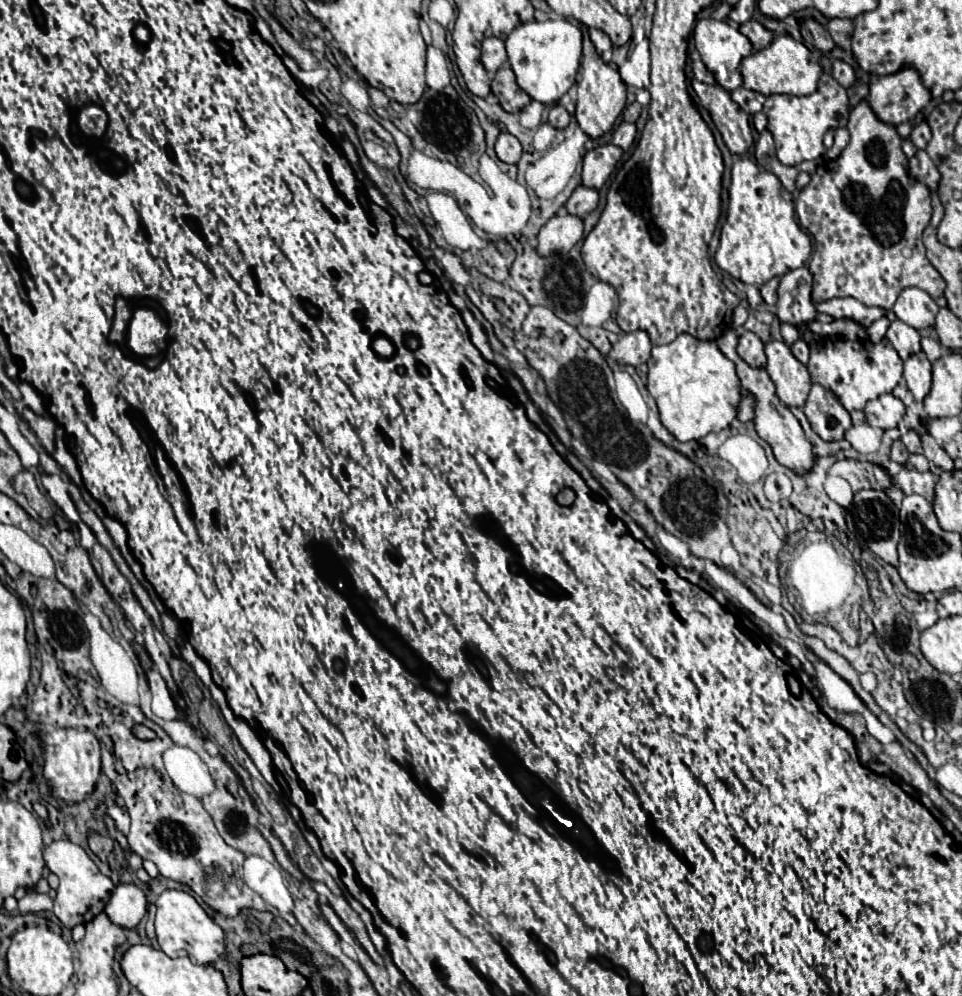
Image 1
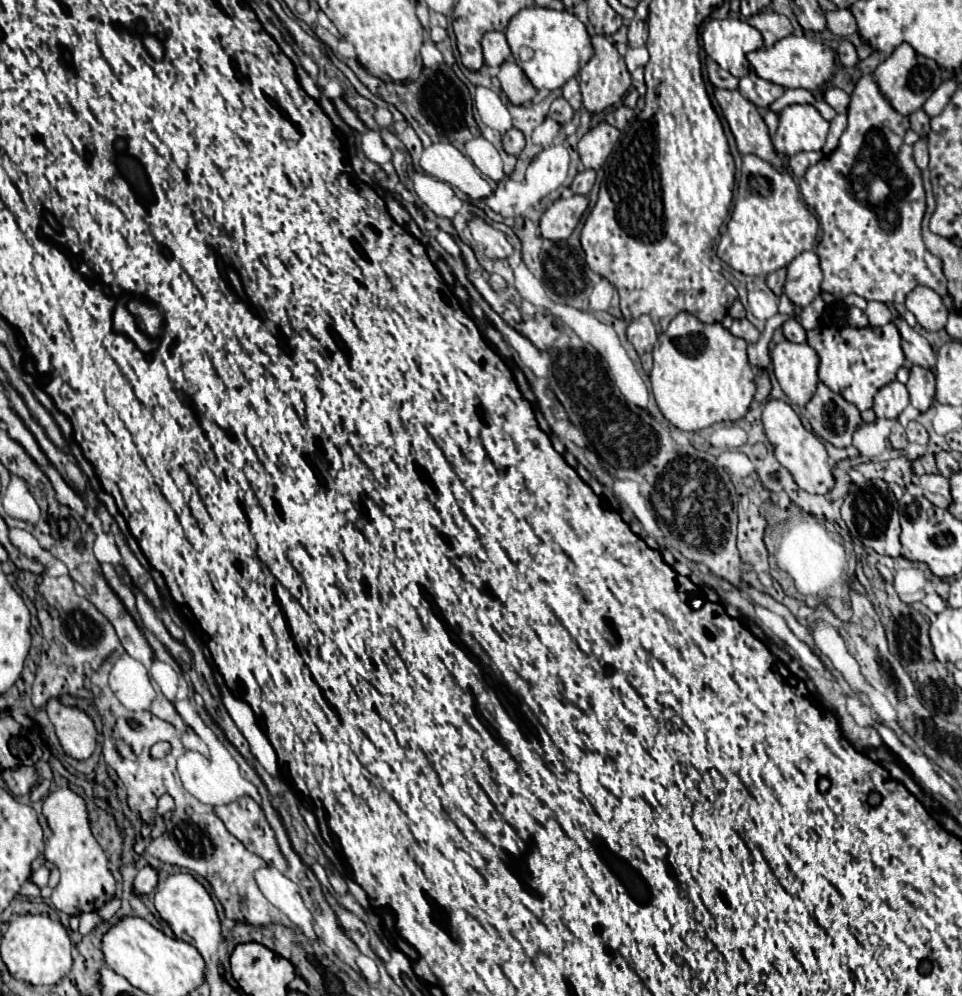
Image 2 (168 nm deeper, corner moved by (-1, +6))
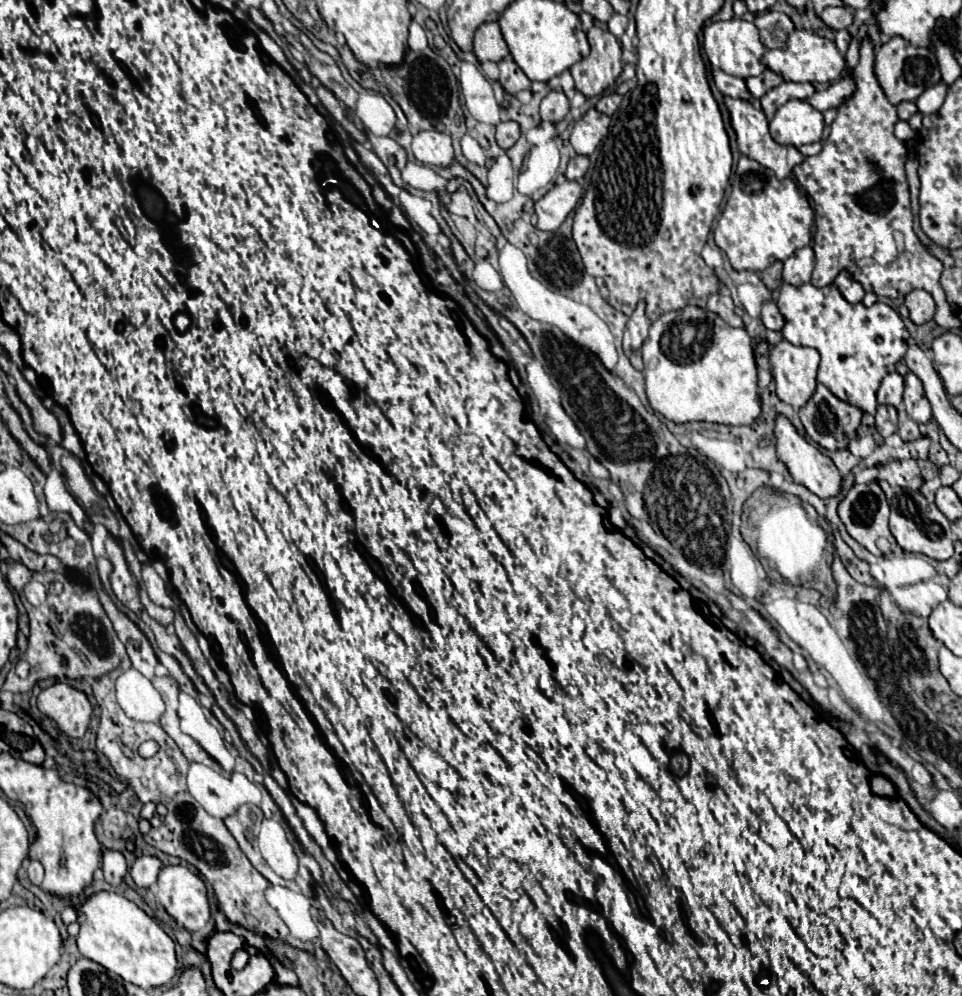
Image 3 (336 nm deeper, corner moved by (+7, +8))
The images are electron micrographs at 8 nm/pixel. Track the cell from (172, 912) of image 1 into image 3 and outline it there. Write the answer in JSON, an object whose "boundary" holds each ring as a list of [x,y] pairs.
{"boundary":[[[178,864],[160,870],[156,898],[188,932],[200,932],[206,928],[210,920],[206,886],[202,878],[186,866]]]}

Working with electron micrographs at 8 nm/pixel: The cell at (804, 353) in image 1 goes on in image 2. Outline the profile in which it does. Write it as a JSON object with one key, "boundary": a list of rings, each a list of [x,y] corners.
{"boundary":[[[788,318],[782,324],[782,332],[784,332],[786,340],[790,340],[790,342],[796,342],[796,344],[806,342],[806,330],[800,326],[800,322],[796,318]]]}

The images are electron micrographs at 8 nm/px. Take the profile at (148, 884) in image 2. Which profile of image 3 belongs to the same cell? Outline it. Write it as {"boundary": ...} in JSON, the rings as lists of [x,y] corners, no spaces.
{"boundary":[[[138,856],[130,868],[130,874],[132,874],[132,880],[136,882],[136,886],[150,888],[152,884],[156,884],[160,868],[162,868],[162,864],[156,856]]]}

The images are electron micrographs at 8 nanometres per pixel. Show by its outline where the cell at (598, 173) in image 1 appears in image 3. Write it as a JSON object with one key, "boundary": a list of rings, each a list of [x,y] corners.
{"boundary":[[[596,108],[588,110],[580,120],[576,120],[574,130],[570,134],[570,144],[580,156],[590,156],[598,144],[602,142],[604,134],[608,134],[610,118],[596,112]]]}

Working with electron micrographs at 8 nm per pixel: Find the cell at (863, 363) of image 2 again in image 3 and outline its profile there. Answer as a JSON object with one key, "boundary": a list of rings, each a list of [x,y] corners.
{"boundary":[[[844,272],[836,278],[836,286],[830,284],[828,288],[816,288],[812,284],[802,284],[800,288],[792,288],[784,284],[778,298],[778,308],[786,320],[782,336],[798,346],[816,348],[822,356],[817,382],[824,384],[840,400],[874,414],[878,408],[876,390],[882,378],[902,360],[908,332],[898,312],[890,306],[876,302],[872,308],[864,308],[858,304],[864,298],[864,290],[850,276],[844,276]]]}

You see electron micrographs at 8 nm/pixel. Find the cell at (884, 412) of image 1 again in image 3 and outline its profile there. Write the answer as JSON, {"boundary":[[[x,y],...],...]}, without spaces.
{"boundary":[[[892,372],[882,380],[876,392],[876,400],[880,406],[898,406],[902,402],[902,392],[904,392],[904,378]]]}

